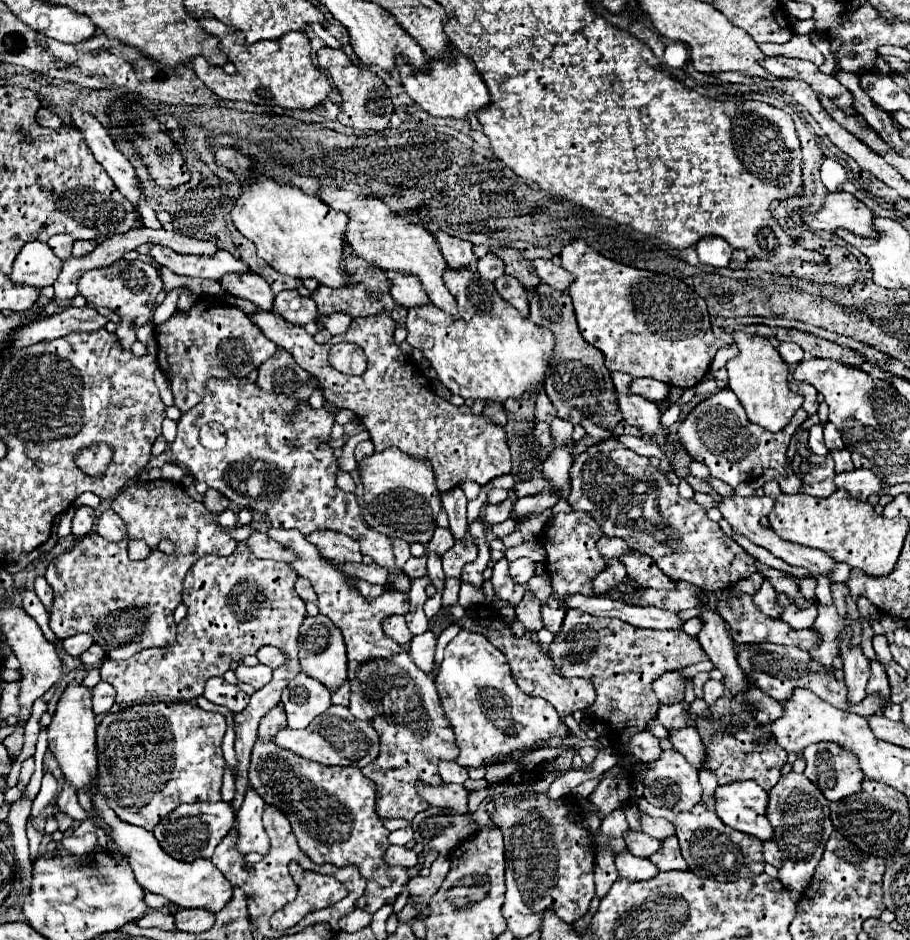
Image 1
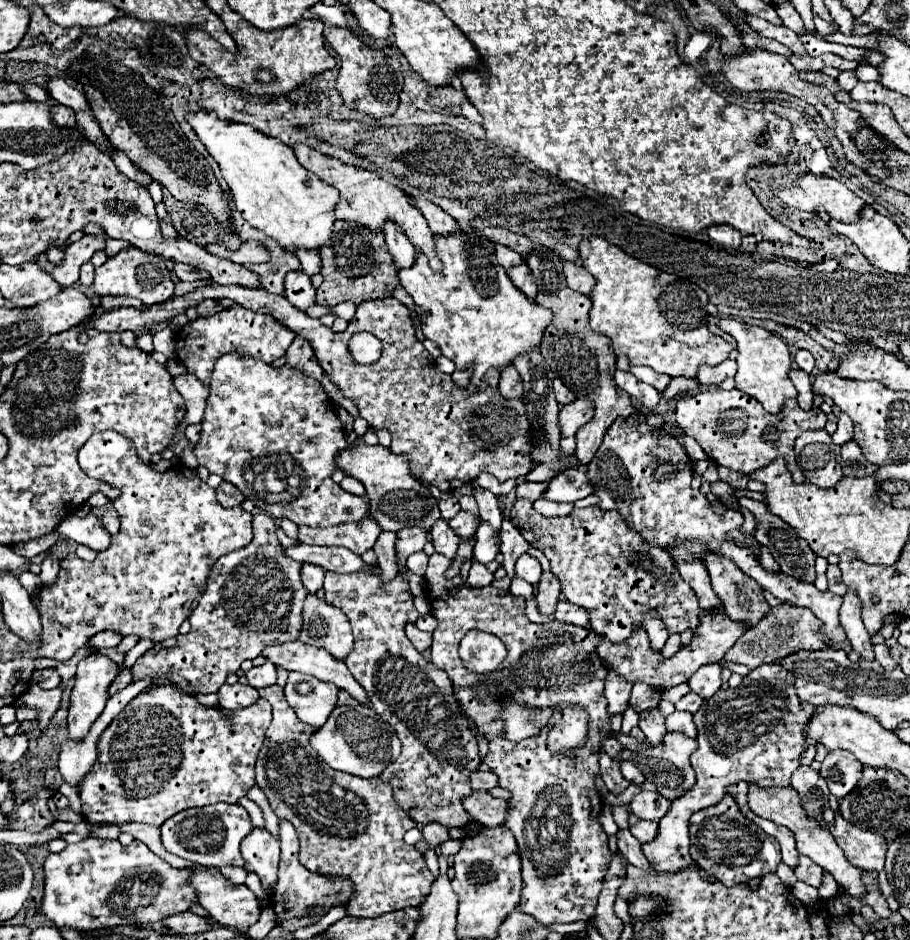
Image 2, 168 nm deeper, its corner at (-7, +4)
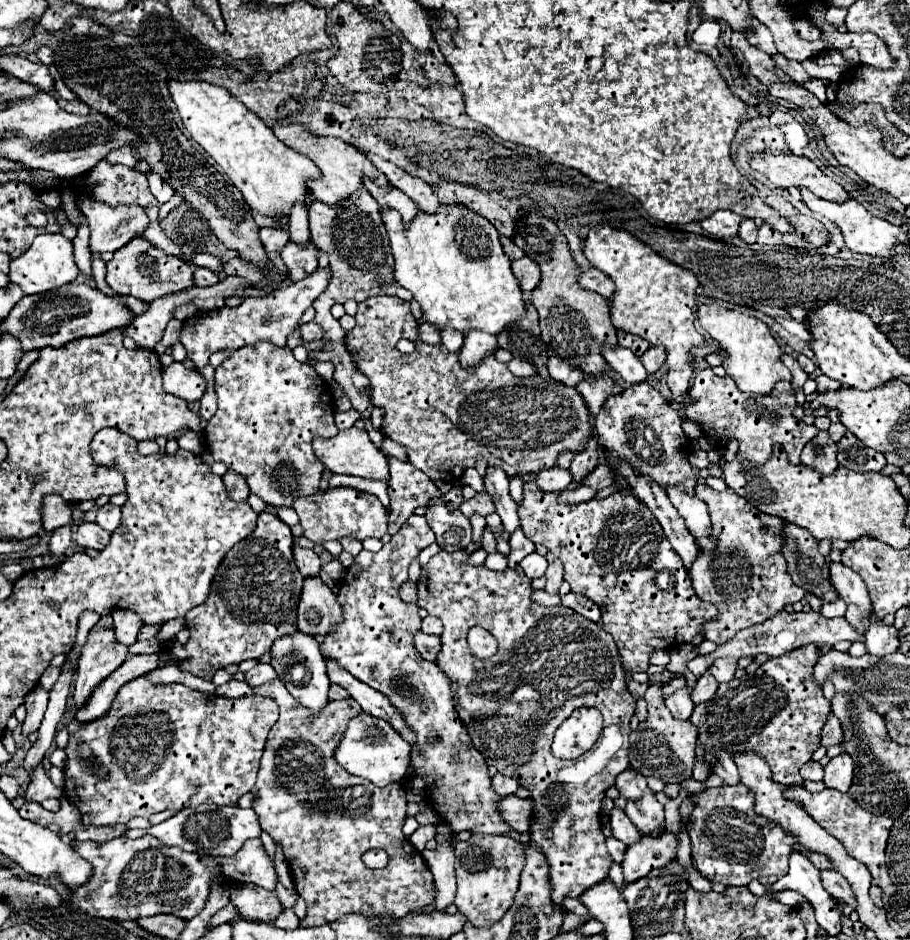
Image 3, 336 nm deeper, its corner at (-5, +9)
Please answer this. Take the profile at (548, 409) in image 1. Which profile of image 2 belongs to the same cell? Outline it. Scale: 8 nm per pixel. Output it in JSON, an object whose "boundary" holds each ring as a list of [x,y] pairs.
{"boundary":[[[555,379],[553,381],[553,389],[555,389],[555,395],[557,395],[557,403],[559,405],[567,405],[571,401],[575,401],[575,393],[567,389],[567,385],[563,385],[563,381]]]}

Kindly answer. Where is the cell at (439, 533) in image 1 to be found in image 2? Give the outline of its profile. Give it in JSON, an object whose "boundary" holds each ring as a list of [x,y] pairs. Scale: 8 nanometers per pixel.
{"boundary":[[[459,511],[453,519],[449,519],[449,525],[453,531],[457,531],[457,535],[461,539],[469,539],[475,535],[477,527],[481,525],[481,517],[475,513],[467,513],[467,511]]]}

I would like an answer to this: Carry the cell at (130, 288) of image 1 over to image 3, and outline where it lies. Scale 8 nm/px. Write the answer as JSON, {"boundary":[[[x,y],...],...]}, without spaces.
{"boundary":[[[133,238],[125,248],[119,248],[113,256],[113,260],[107,262],[107,284],[117,294],[129,294],[143,302],[155,300],[159,296],[167,296],[173,292],[179,292],[181,288],[193,286],[193,266],[189,266],[181,258],[165,256],[163,252],[157,252],[147,240]]]}

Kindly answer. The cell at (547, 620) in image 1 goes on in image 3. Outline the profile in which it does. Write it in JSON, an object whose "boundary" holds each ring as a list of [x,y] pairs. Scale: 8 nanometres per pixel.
{"boundary":[[[565,594],[565,596],[561,596],[561,604],[563,606],[567,606],[567,608],[571,608],[571,610],[575,610],[577,614],[581,614],[581,616],[585,616],[587,620],[593,620],[593,622],[599,622],[599,618],[601,618],[601,610],[597,608],[597,604],[593,604],[589,598],[585,598],[585,596],[579,596],[579,594]]]}

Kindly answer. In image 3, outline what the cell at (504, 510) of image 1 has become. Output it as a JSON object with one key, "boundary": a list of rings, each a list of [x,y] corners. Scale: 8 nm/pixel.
{"boundary":[[[549,468],[549,470],[539,472],[539,474],[525,474],[523,480],[525,482],[535,482],[545,492],[559,492],[559,490],[567,488],[573,482],[571,472],[569,470],[561,470],[561,468]]]}

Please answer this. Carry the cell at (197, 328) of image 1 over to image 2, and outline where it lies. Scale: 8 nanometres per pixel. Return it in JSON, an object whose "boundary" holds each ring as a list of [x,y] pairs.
{"boundary":[[[233,305],[211,317],[199,317],[195,321],[189,321],[175,335],[175,339],[177,339],[177,359],[187,367],[187,373],[193,373],[205,385],[209,385],[211,369],[221,355],[237,351],[237,353],[245,353],[255,359],[261,359],[265,363],[273,363],[285,355],[291,341],[295,339],[295,333],[291,333],[291,329],[287,329],[285,325],[281,325],[279,321],[271,319],[265,313],[261,315],[241,305]]]}

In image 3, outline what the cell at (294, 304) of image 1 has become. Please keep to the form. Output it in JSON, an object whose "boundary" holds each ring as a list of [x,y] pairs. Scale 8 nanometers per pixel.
{"boundary":[[[289,242],[281,250],[281,258],[287,266],[287,278],[291,282],[299,282],[305,276],[311,276],[317,270],[317,248],[309,244],[307,248],[299,248],[297,244]]]}

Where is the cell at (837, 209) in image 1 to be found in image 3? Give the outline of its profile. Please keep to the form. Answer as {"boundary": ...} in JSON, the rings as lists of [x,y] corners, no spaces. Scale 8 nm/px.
{"boundary":[[[757,154],[751,158],[751,168],[765,174],[777,188],[809,188],[823,200],[847,202],[849,192],[825,176],[809,158],[795,154]]]}

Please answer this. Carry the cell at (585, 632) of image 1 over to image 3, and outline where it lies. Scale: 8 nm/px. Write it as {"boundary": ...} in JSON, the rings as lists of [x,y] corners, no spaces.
{"boundary":[[[701,484],[695,488],[699,500],[709,506],[713,536],[719,540],[713,554],[699,554],[689,570],[697,596],[713,604],[719,610],[719,616],[703,624],[705,640],[715,642],[717,646],[731,640],[739,630],[753,624],[765,622],[775,612],[783,610],[785,604],[799,602],[805,596],[805,590],[795,586],[785,568],[785,558],[781,556],[783,520],[759,512],[739,494],[715,492],[713,488]]]}

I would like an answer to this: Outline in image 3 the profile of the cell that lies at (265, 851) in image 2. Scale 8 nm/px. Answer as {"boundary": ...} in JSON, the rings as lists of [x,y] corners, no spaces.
{"boundary":[[[145,834],[137,840],[113,838],[109,842],[75,842],[73,850],[93,866],[85,884],[71,888],[67,906],[89,916],[111,920],[139,920],[155,914],[175,914],[185,920],[197,916],[209,894],[209,882],[215,876],[229,876],[235,882],[253,882],[265,890],[275,890],[277,872],[259,838],[247,840],[233,858],[213,858],[181,848],[165,848],[157,838]]]}

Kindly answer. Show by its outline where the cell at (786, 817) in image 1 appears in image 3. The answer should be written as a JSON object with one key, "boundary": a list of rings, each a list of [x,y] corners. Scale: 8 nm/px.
{"boundary":[[[807,762],[807,764],[803,764],[803,768],[801,768],[799,774],[801,774],[803,780],[821,782],[823,780],[823,766],[819,762]]]}

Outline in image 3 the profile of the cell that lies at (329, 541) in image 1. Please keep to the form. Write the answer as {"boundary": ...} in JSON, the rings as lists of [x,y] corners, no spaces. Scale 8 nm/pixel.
{"boundary":[[[329,488],[317,496],[317,500],[297,500],[293,504],[299,524],[303,528],[303,536],[315,544],[325,544],[327,540],[341,540],[345,536],[355,540],[365,538],[381,538],[387,534],[387,510],[383,504],[367,492],[357,492],[353,488]]]}

